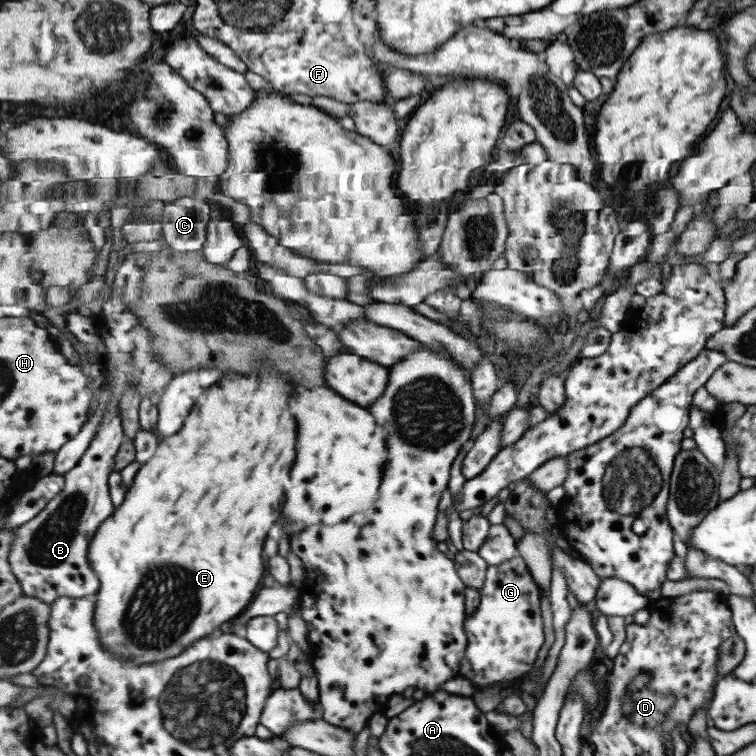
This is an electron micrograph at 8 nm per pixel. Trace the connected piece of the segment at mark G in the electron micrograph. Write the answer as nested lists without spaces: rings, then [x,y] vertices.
[[[519,555],[502,566],[489,566],[486,582],[483,590],[481,605],[477,612],[467,614],[466,630],[470,638],[470,646],[461,660],[461,674],[474,684],[495,684],[495,682],[513,682],[515,676],[521,678],[533,668],[539,650],[545,644],[545,630],[543,630],[543,618],[541,618],[541,592],[534,576],[528,571],[525,559]]]

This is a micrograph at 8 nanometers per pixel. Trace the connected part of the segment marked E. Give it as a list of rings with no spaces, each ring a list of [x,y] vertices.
[[[253,370],[249,376],[231,374],[231,378],[217,382],[209,392],[205,392],[197,400],[197,404],[191,410],[189,418],[185,420],[185,426],[181,428],[181,432],[163,440],[159,444],[159,450],[155,456],[139,469],[123,504],[99,527],[97,535],[90,544],[89,563],[100,583],[95,627],[101,647],[105,651],[111,652],[111,654],[115,652],[119,658],[135,660],[137,664],[161,662],[161,660],[167,660],[167,658],[173,658],[173,656],[185,652],[185,648],[189,648],[193,644],[193,640],[201,640],[201,638],[209,636],[211,632],[215,632],[219,628],[219,624],[225,624],[225,622],[231,624],[233,618],[237,618],[249,604],[253,603],[257,588],[261,588],[261,582],[267,572],[267,564],[263,558],[263,546],[265,546],[271,526],[277,522],[277,518],[283,512],[286,494],[291,488],[291,470],[295,470],[295,462],[299,462],[299,458],[297,458],[299,450],[295,450],[297,420],[287,404],[287,400],[291,398],[291,392],[293,392],[291,382],[287,382],[273,370],[261,370],[261,372]]]

